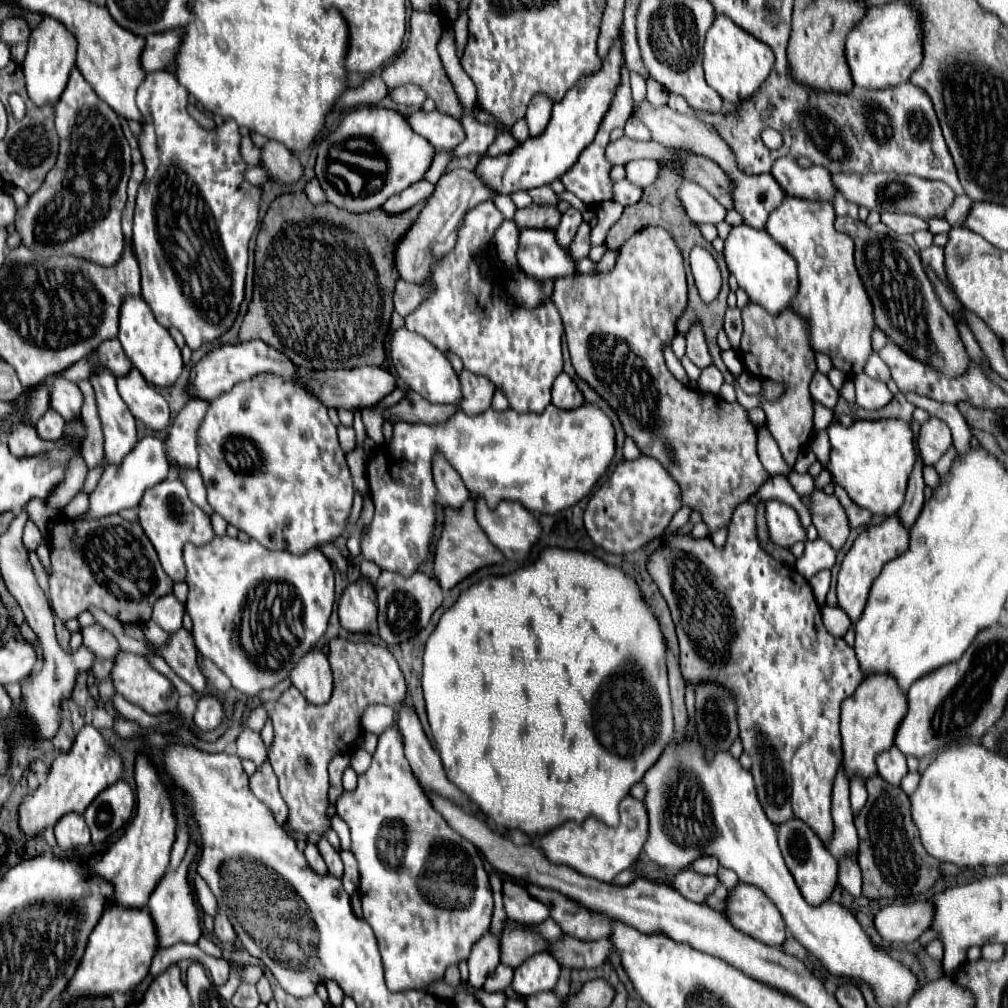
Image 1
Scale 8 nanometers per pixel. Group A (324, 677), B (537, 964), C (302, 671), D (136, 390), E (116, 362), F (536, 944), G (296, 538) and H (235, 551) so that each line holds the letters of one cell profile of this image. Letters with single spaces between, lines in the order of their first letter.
A C
B
D
E
F
G
H

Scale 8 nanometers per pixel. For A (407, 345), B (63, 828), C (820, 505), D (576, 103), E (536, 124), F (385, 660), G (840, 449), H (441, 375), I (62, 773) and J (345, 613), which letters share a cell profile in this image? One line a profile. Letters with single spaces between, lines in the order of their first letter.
A H
B
C
D
E
F
G
I
J

